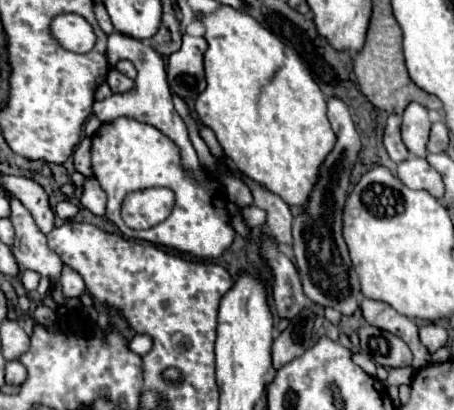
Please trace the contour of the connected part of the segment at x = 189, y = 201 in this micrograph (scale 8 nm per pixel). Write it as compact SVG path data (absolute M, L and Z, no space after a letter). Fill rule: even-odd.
M117 118L115 122L101 124L93 136L91 148L93 174L107 194L107 218L133 240L147 240L185 252L193 258L213 260L219 258L235 238L231 216L227 210L225 186L219 178L205 174L205 180L195 180L189 170L181 166L179 146L157 128L137 122L133 118ZM151 186L169 186L175 192L175 206L169 218L149 230L133 230L121 220L121 202L127 194Z

